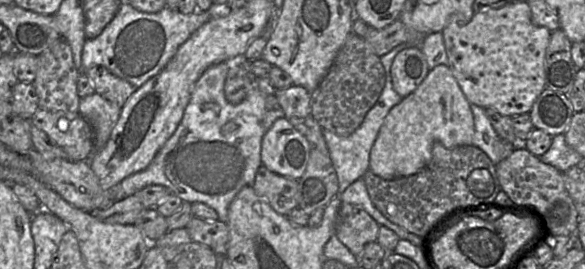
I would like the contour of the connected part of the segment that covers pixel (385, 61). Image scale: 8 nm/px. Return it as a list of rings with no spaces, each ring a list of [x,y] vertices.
[[[422,41],[406,42],[394,47],[390,52],[380,57],[381,64],[385,70],[385,86],[374,106],[367,112],[361,125],[348,136],[339,136],[333,132],[323,129],[323,136],[326,141],[330,157],[338,178],[338,194],[340,196],[353,182],[363,178],[369,169],[370,152],[378,136],[378,133],[384,123],[384,119],[395,105],[403,99],[392,86],[391,66],[395,56],[403,49],[409,47],[418,47],[422,50]]]

